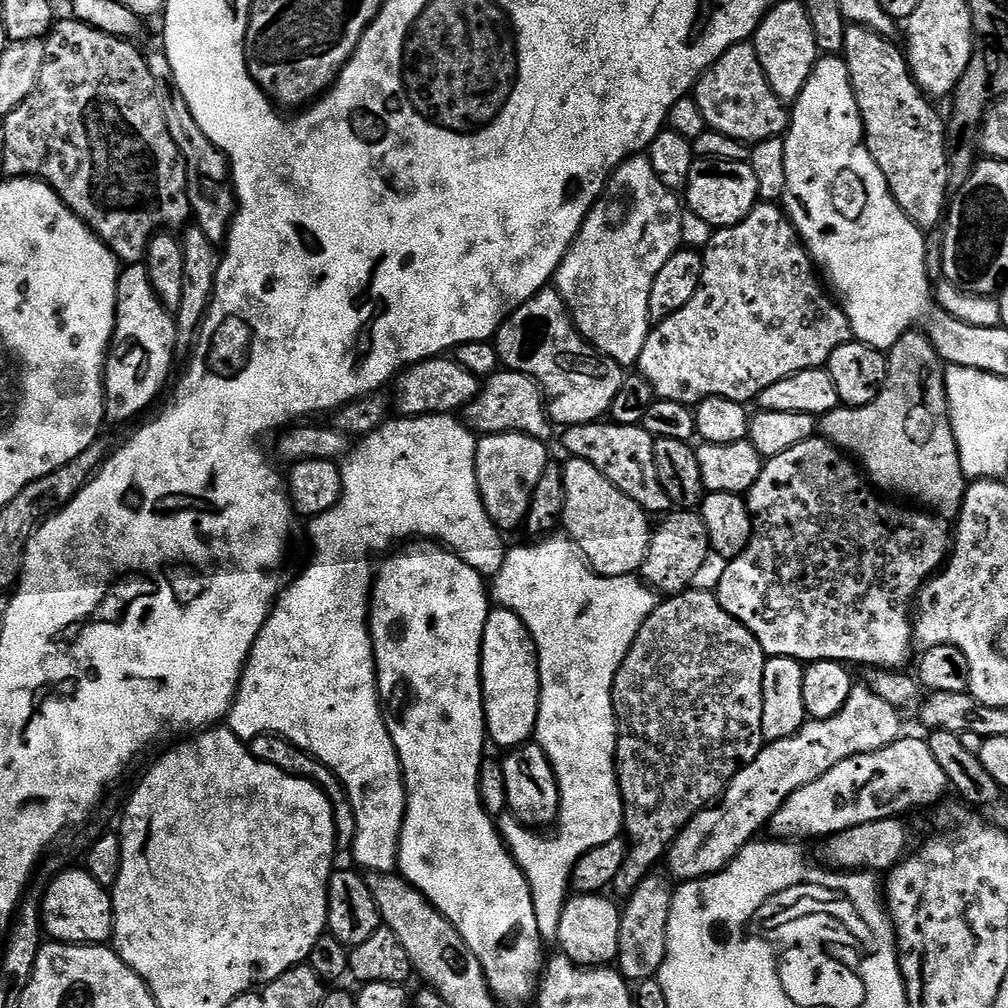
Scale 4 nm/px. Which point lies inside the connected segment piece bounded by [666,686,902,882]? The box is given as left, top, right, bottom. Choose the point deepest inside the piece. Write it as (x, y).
(866, 724)

